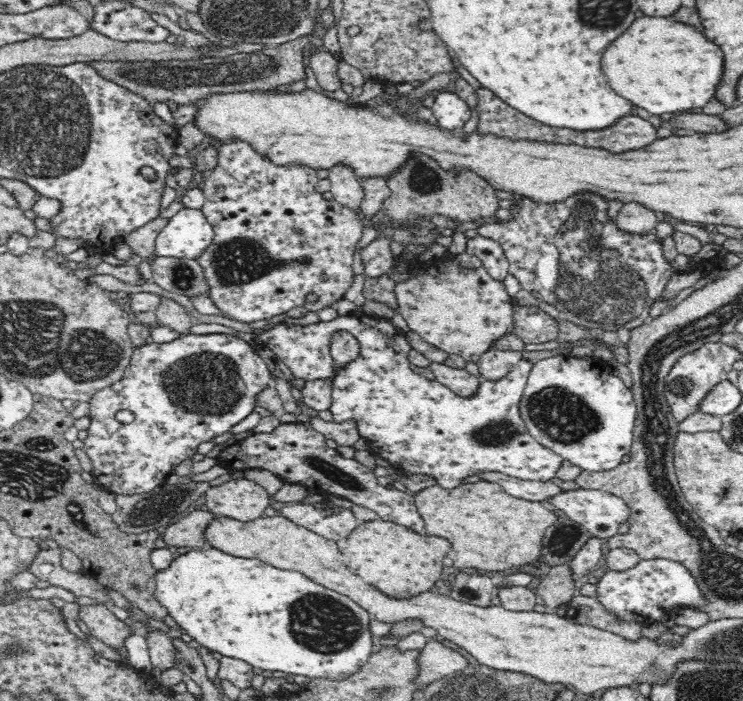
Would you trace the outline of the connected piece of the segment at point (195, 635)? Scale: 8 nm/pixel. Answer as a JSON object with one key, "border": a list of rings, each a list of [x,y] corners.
{"border":[[[212,547],[209,550],[190,550],[186,554],[180,554],[166,568],[156,570],[154,577],[156,577],[154,597],[161,606],[166,608],[168,615],[180,627],[184,628],[185,634],[189,638],[195,640],[211,652],[219,652],[222,656],[244,660],[244,662],[252,665],[259,672],[268,674],[268,672],[276,672],[278,670],[278,672],[286,672],[286,674],[293,674],[293,676],[307,676],[311,679],[329,678],[330,680],[344,680],[344,678],[348,678],[354,672],[358,672],[360,666],[371,655],[372,634],[368,629],[371,617],[368,615],[368,612],[358,606],[356,602],[344,597],[340,593],[318,585],[318,583],[308,579],[308,577],[305,577],[298,571],[276,569],[261,560],[235,557]]]}

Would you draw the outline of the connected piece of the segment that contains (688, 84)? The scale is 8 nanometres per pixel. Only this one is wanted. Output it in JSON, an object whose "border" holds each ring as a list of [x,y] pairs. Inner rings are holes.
{"border":[[[642,16],[636,18],[630,30],[626,30],[622,36],[618,36],[616,42],[612,42],[606,48],[602,56],[602,70],[608,78],[608,84],[622,98],[628,98],[632,104],[659,116],[664,112],[680,114],[680,110],[700,108],[707,104],[716,92],[716,84],[720,82],[725,60],[720,48],[710,42],[710,39],[706,39],[702,31],[685,23],[673,21],[672,18]]]}

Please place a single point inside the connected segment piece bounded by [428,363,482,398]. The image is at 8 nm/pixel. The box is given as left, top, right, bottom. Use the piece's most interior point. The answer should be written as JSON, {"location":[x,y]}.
{"location":[464,384]}

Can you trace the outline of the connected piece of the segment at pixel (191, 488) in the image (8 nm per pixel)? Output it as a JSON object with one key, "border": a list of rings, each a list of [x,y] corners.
{"border":[[[181,481],[176,486],[162,484],[150,492],[134,496],[116,495],[118,511],[111,515],[112,521],[119,532],[126,536],[141,534],[143,531],[162,532],[164,528],[176,523],[190,513],[196,500],[210,488],[209,482]]]}

